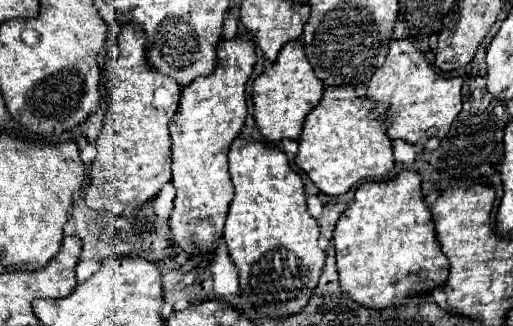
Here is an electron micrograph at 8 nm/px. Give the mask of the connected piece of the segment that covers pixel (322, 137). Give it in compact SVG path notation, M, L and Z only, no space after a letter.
M352 86L326 88L318 106L306 116L296 166L302 168L314 186L326 196L342 196L360 180L380 180L392 174L392 142L386 136L386 124L380 122L384 104L372 104L358 98Z

